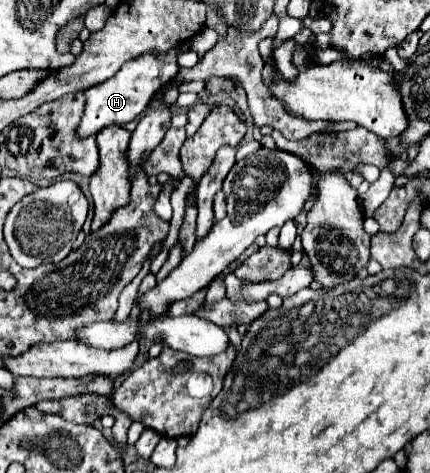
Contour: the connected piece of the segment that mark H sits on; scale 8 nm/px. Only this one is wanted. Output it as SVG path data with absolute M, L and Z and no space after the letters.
M182 44L182 46L176 46L172 50L168 50L166 54L160 54L158 58L154 58L152 54L146 54L142 58L136 58L134 62L126 62L126 66L120 68L120 72L98 84L98 86L92 86L88 88L84 94L86 94L86 108L84 108L84 114L82 114L82 120L76 128L76 136L78 138L88 138L88 136L96 136L100 130L108 128L108 126L126 126L130 120L134 120L138 114L144 112L144 108L148 106L152 94L166 82L170 80L174 74L178 74L180 66L176 62L176 56L180 52L188 52L190 46L188 44Z

